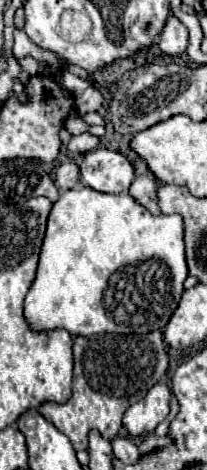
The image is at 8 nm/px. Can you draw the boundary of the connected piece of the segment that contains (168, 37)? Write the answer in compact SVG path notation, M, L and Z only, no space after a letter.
M170 16L168 22L166 22L166 28L158 40L158 46L164 54L170 54L170 56L178 56L186 50L188 46L188 30L186 26L176 18L176 16Z

